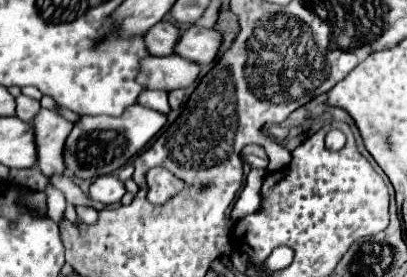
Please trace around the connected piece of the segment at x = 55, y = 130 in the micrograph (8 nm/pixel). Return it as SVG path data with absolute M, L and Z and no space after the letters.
M42 109L34 119L38 167L46 177L54 177L56 173L62 175L66 171L66 163L62 163L62 147L72 127L74 123L66 121L62 115L48 109Z

